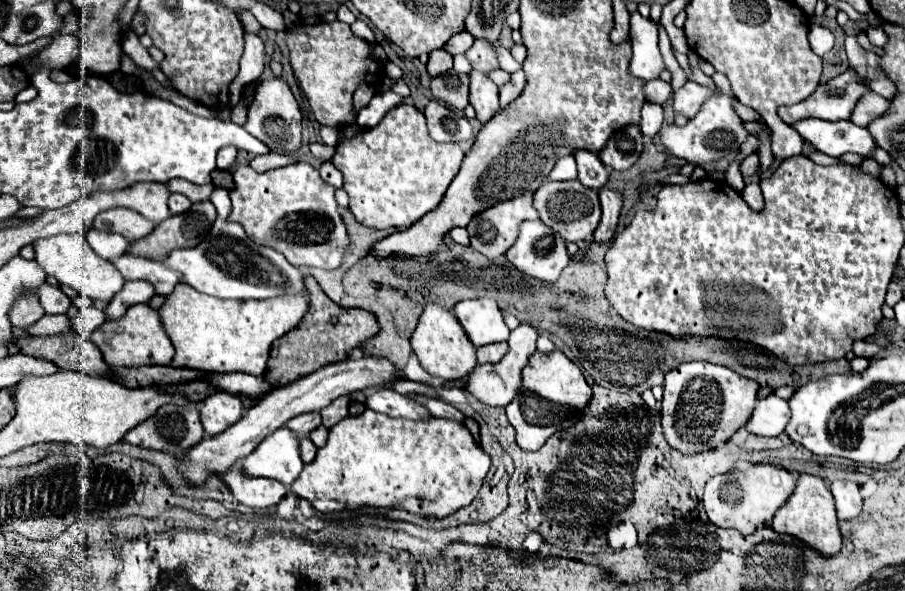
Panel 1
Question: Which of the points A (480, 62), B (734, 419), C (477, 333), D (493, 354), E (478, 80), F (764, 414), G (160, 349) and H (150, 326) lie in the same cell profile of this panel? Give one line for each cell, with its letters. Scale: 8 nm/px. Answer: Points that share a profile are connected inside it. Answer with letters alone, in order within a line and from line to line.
A
B
C
D
E
F
G H

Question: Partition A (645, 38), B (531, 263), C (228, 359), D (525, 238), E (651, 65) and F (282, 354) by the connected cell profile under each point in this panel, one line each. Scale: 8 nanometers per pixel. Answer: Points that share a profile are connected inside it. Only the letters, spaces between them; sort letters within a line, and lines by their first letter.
A E
B D
C
F

